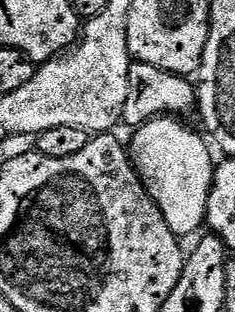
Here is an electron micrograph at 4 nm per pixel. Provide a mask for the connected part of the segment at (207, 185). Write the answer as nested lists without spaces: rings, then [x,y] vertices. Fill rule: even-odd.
[[[174,116],[151,118],[133,131],[134,139],[128,142],[128,153],[134,171],[148,196],[160,208],[168,228],[172,228],[179,239],[186,240],[189,234],[197,235],[197,230],[203,229],[216,162],[210,159],[211,147],[207,139],[182,122],[185,121]]]

